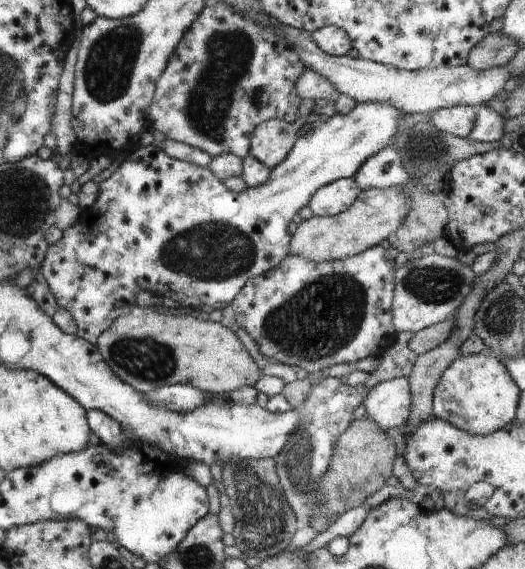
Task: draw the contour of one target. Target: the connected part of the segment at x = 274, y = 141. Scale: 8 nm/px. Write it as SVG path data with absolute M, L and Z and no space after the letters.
M268 120L258 124L251 137L249 154L266 167L274 169L286 159L288 152L296 143L296 132L302 124L302 121L284 120Z

